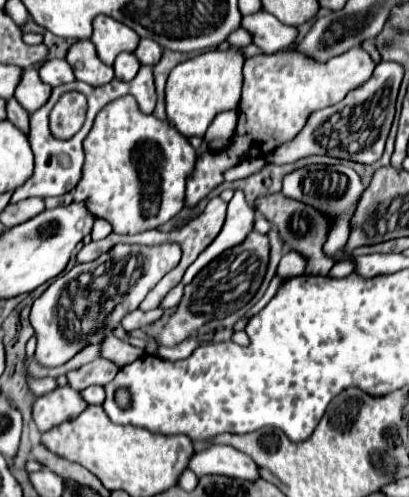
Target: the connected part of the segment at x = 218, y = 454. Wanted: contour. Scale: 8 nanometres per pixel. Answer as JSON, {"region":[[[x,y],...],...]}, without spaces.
{"region":[[[211,445],[209,449],[195,453],[189,461],[189,469],[197,477],[203,475],[225,475],[239,481],[257,481],[259,469],[251,457],[229,447],[229,445]]]}

